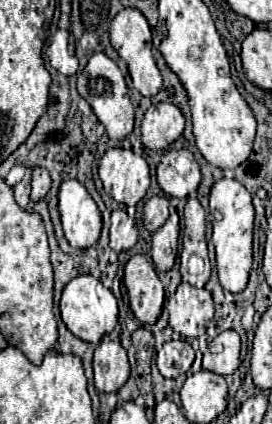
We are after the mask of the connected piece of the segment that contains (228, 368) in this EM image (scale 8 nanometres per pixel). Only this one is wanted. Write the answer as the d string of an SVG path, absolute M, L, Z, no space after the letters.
M223 331L219 333L203 353L203 369L219 373L219 375L231 375L241 365L239 359L241 353L241 339L235 331Z

